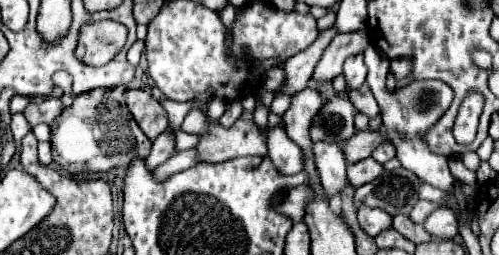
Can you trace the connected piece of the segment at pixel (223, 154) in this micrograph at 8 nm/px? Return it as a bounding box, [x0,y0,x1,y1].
[196,95,266,163]

